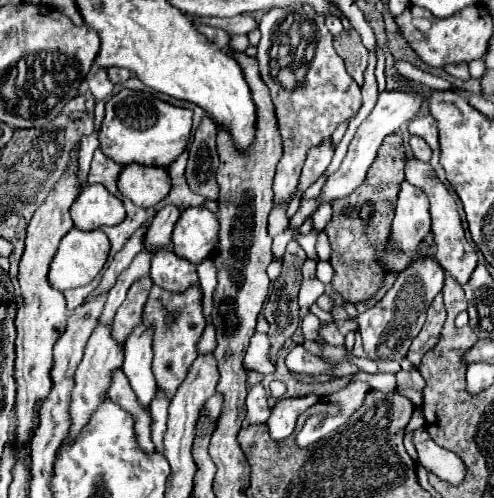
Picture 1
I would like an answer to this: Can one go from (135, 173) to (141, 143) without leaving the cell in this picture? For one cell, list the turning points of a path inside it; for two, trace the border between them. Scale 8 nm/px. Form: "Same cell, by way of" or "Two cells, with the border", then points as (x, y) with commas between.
Two cells, with the border (123, 165), (138, 163), (153, 167), (167, 167)

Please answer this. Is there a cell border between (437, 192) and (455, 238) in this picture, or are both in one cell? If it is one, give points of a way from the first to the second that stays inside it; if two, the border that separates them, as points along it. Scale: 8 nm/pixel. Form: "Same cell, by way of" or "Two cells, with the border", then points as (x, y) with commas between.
Same cell, by way of (442, 215)

